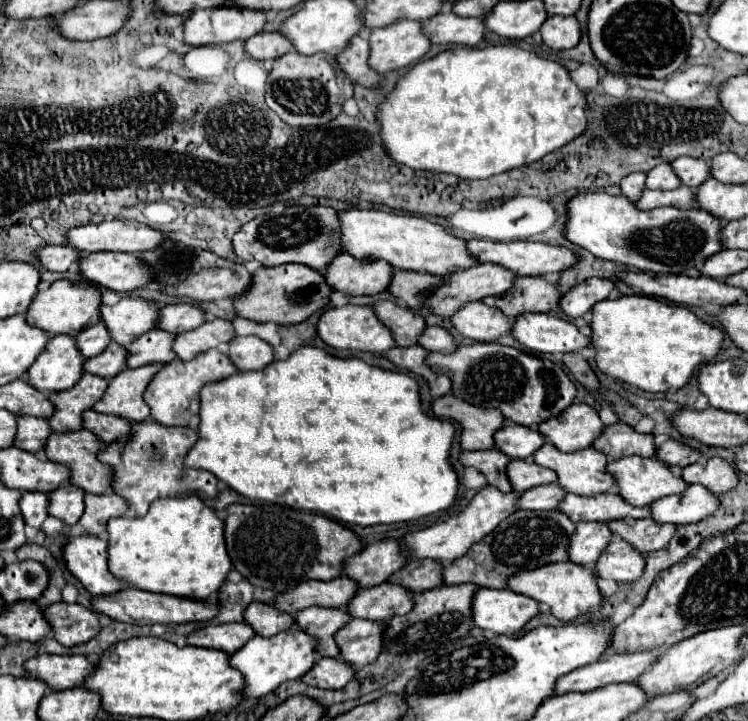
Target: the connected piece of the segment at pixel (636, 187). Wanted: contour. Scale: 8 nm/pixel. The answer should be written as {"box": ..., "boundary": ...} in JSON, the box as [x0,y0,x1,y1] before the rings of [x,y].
{"box":[619,172,645,202],"boundary":[[[643,172],[627,174],[627,176],[621,180],[619,188],[621,188],[621,194],[627,196],[631,202],[639,200],[639,196],[641,196],[641,192],[643,192],[643,188],[645,188],[645,174],[643,174]]]}

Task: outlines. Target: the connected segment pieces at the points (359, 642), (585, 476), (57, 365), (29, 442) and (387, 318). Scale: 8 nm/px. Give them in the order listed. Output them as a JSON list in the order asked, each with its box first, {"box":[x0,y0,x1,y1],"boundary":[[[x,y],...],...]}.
[{"box":[335,618,385,668],"boundary":[[[357,618],[349,620],[335,634],[341,658],[353,668],[363,668],[365,664],[371,664],[383,650],[383,630],[385,630],[383,622]]]},{"box":[533,442,615,496],"boundary":[[[545,442],[535,454],[533,462],[551,468],[563,488],[607,488],[607,490],[567,490],[569,494],[593,496],[595,492],[613,492],[615,480],[605,472],[607,456],[595,448],[563,454],[551,442]]]},{"box":[27,336,83,394],"boundary":[[[53,336],[45,352],[27,370],[27,382],[43,394],[71,388],[83,374],[83,356],[75,348],[75,338]]]},{"box":[15,416,53,452],"boundary":[[[17,416],[17,434],[15,434],[15,448],[25,452],[39,452],[43,450],[47,436],[53,430],[47,426],[45,418],[35,416]]]},{"box":[373,300,425,346],"boundary":[[[379,300],[373,304],[373,312],[377,314],[379,322],[391,328],[397,346],[413,346],[417,344],[419,334],[425,328],[421,316],[413,316],[411,310],[399,308],[393,300]]]}]

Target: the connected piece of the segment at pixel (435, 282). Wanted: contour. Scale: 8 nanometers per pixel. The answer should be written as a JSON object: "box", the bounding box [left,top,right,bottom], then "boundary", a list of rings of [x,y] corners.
{"box":[389,270,443,308],"boundary":[[[395,270],[391,284],[389,284],[389,292],[395,298],[401,298],[409,308],[423,308],[425,298],[429,294],[429,288],[439,286],[443,278],[433,276],[433,274],[425,274],[425,272],[403,272],[403,270]]]}

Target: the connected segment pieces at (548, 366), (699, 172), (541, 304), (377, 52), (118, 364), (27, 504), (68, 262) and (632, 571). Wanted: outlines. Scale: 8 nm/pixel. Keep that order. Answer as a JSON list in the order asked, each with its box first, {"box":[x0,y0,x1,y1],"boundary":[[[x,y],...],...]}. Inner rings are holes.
[{"box":[427,342,575,428],"boundary":[[[497,342],[459,346],[451,354],[429,352],[427,366],[451,380],[453,396],[479,408],[497,408],[505,420],[527,428],[561,414],[575,398],[575,386],[565,376],[561,366]]]},{"box":[671,156,709,190],"boundary":[[[681,156],[681,158],[671,162],[671,168],[679,176],[681,184],[685,184],[685,186],[689,186],[693,190],[699,188],[699,184],[703,184],[709,178],[709,166],[701,158]]]},{"box":[483,276,561,318],"boundary":[[[517,276],[505,294],[483,298],[483,302],[499,308],[505,316],[515,318],[523,312],[549,312],[559,304],[559,298],[561,292],[555,284],[537,276]]]},{"box":[369,20,431,74],"boundary":[[[397,20],[387,28],[375,28],[369,36],[369,44],[369,64],[379,74],[419,62],[431,48],[431,40],[423,34],[421,22],[417,20]]]},{"box":[85,342,127,380],"boundary":[[[111,342],[99,356],[85,360],[85,372],[95,374],[95,376],[103,376],[109,380],[125,368],[125,358],[127,358],[125,348]]]},{"box":[19,492,47,528],"boundary":[[[23,492],[19,498],[19,508],[25,522],[33,528],[41,528],[47,518],[47,494],[43,492]]]},{"box":[35,246,83,272],"boundary":[[[43,246],[43,248],[35,250],[35,256],[43,264],[45,270],[65,272],[65,270],[75,268],[77,266],[75,262],[79,262],[79,258],[83,254],[71,246]]]},{"box":[595,536,643,582],"boundary":[[[613,536],[611,544],[603,550],[603,556],[595,562],[597,578],[615,582],[635,582],[643,574],[643,554],[639,554],[631,544],[617,540]]]}]

